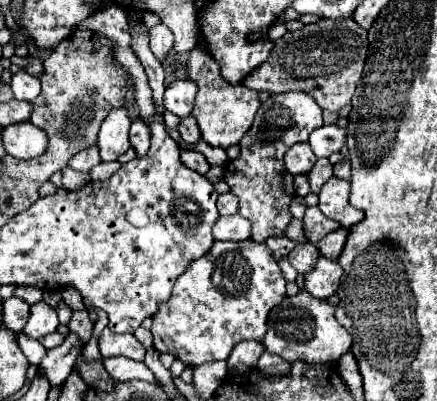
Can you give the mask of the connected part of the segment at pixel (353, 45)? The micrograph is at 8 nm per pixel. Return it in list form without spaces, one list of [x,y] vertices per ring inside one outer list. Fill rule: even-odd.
[[[322,19],[318,23],[306,25],[302,31],[288,31],[284,37],[276,39],[276,49],[272,57],[254,69],[244,85],[254,91],[286,93],[304,91],[310,93],[320,109],[336,113],[350,105],[356,83],[364,69],[368,53],[368,31],[362,29],[354,19]]]

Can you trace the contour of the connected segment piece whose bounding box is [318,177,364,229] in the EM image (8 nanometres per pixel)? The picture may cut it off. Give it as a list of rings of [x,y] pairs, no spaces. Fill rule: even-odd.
[[[330,177],[322,189],[320,189],[320,211],[324,215],[328,215],[330,219],[338,221],[342,227],[350,229],[352,225],[360,223],[364,219],[364,213],[354,209],[348,203],[348,195],[350,195],[350,183],[340,179],[340,177]]]

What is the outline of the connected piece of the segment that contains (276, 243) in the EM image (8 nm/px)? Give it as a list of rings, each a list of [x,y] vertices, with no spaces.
[[[270,237],[268,241],[266,241],[266,247],[268,249],[272,249],[272,255],[274,255],[274,259],[276,261],[280,261],[280,259],[284,259],[292,249],[294,249],[294,241],[290,241],[288,237]]]

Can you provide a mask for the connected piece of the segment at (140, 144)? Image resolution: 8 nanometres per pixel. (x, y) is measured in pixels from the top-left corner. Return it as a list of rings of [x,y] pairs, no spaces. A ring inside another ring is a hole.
[[[142,119],[132,121],[130,143],[132,143],[132,147],[136,149],[138,155],[144,155],[150,149],[150,129],[146,127],[146,123]]]

